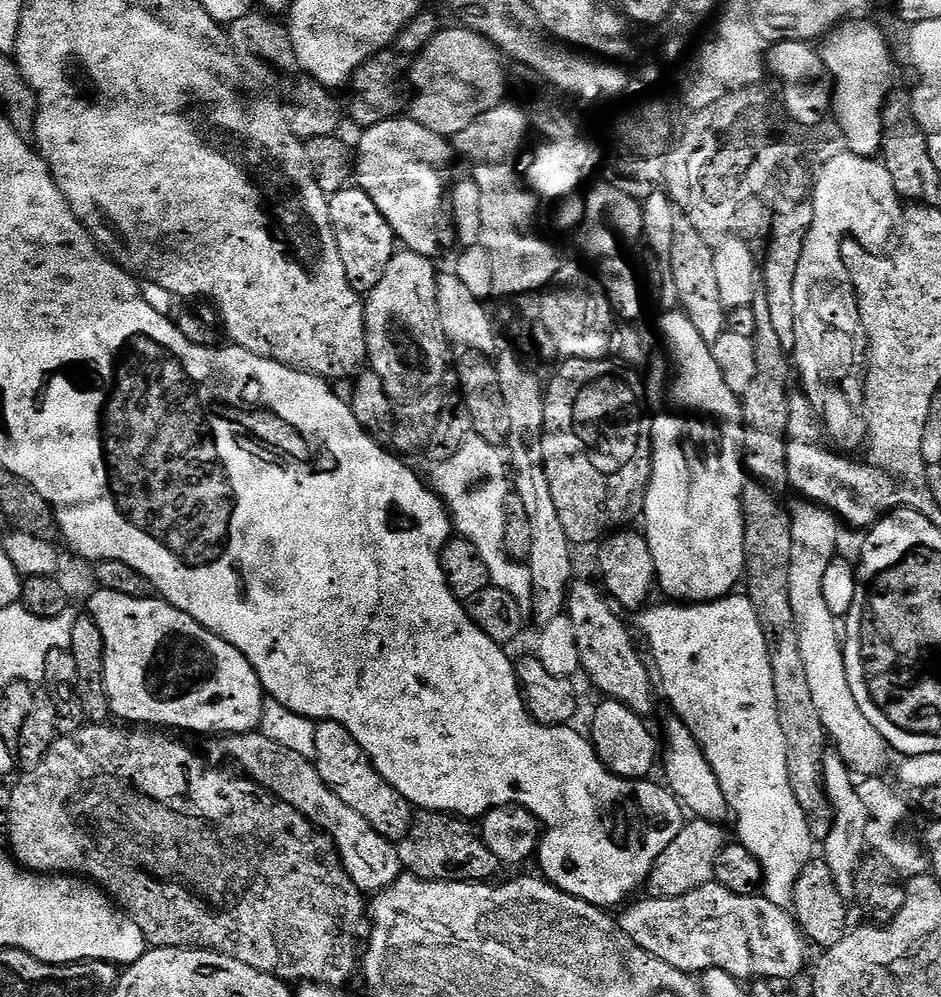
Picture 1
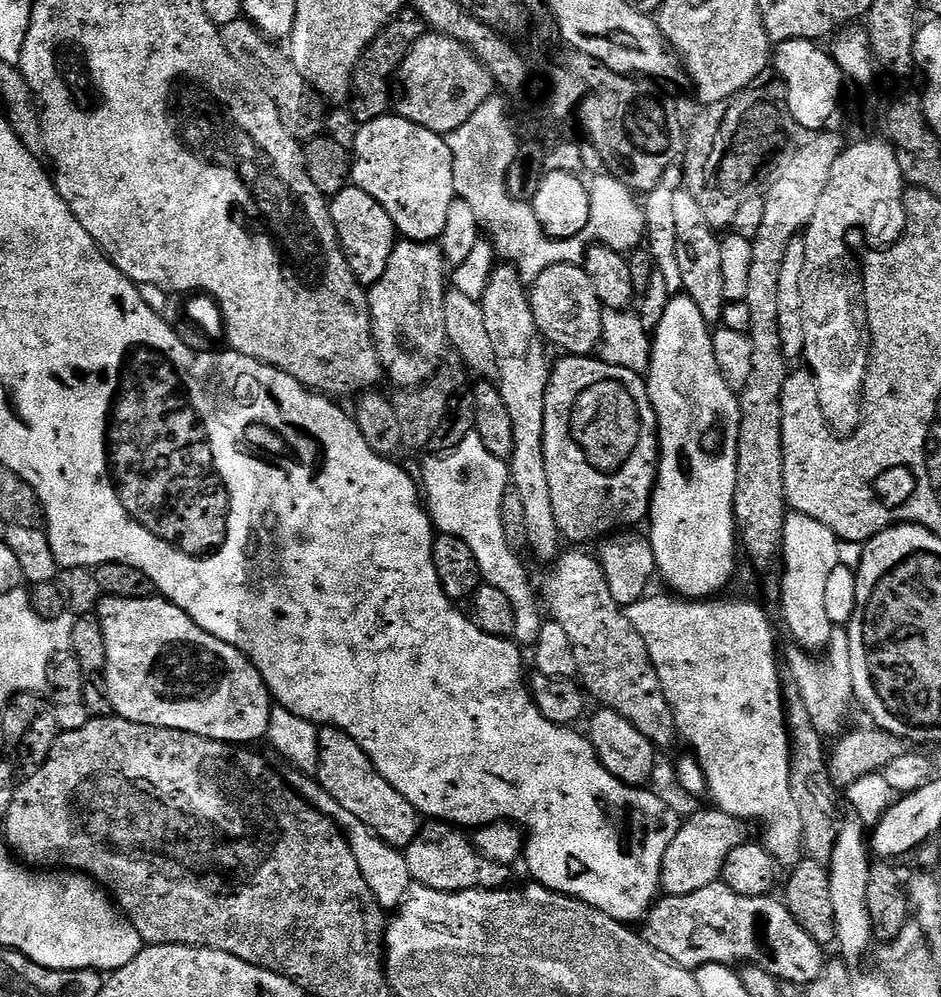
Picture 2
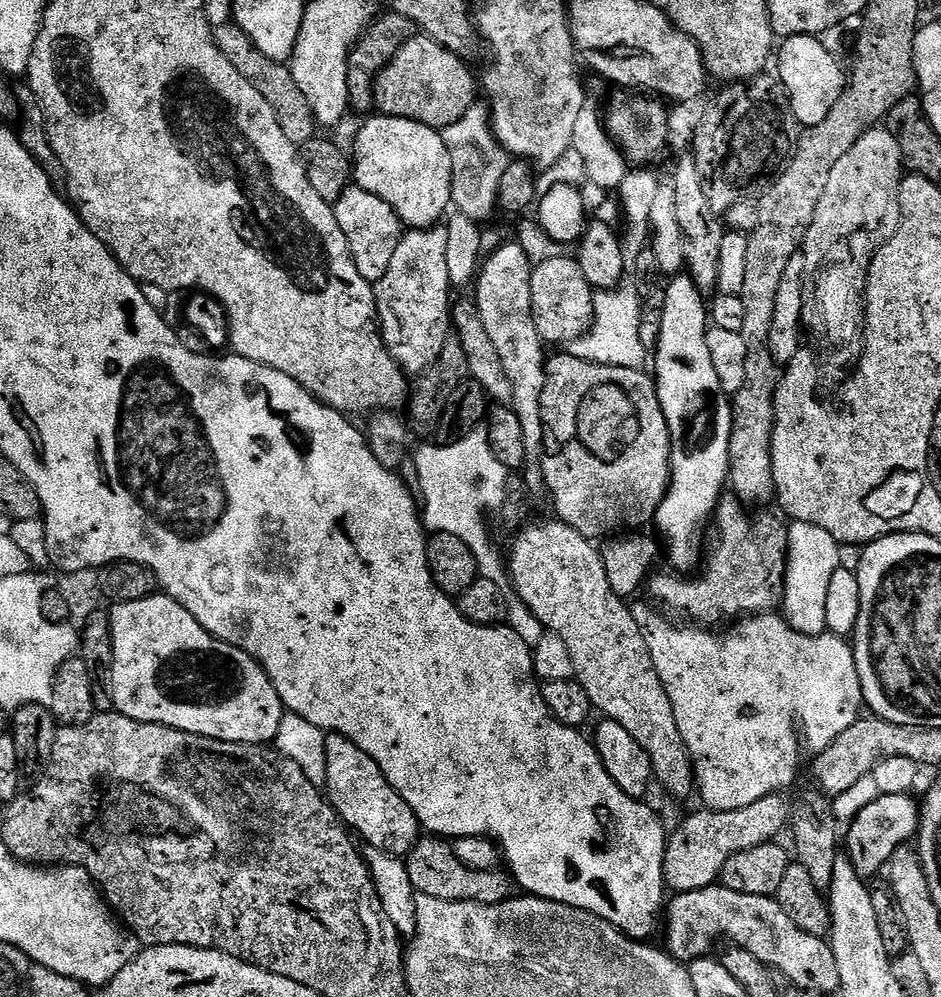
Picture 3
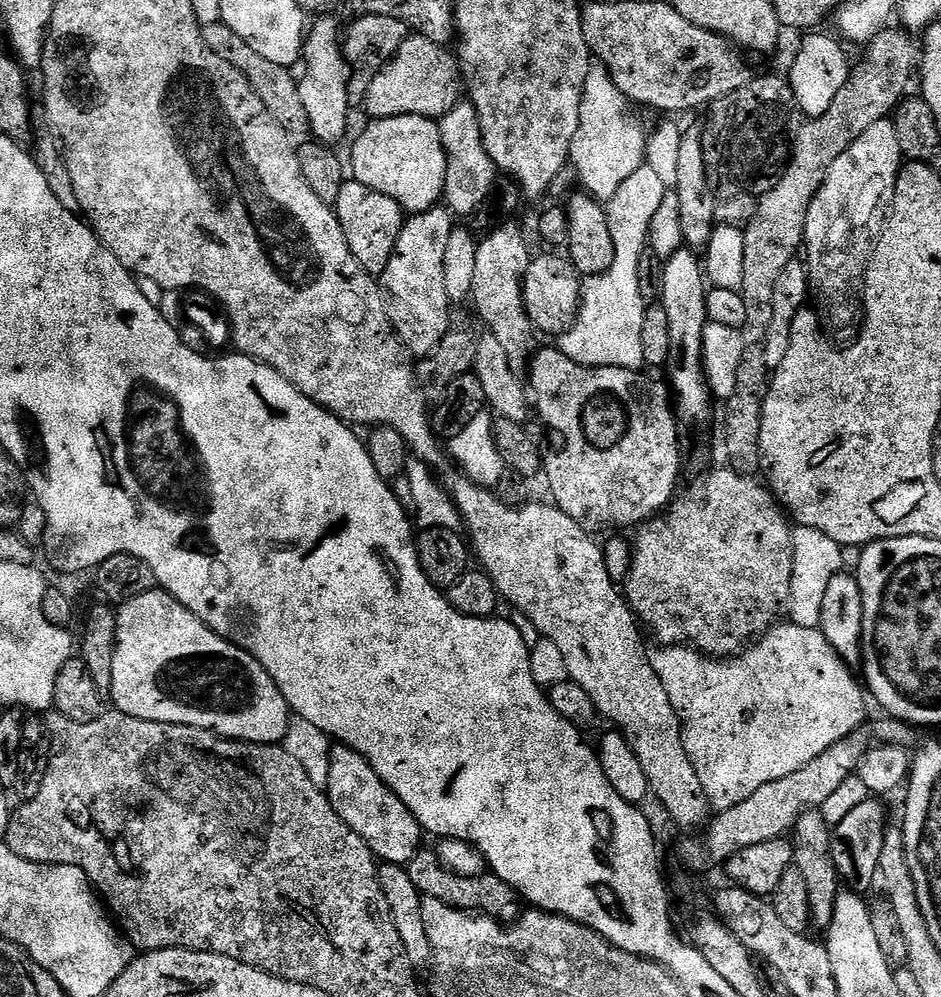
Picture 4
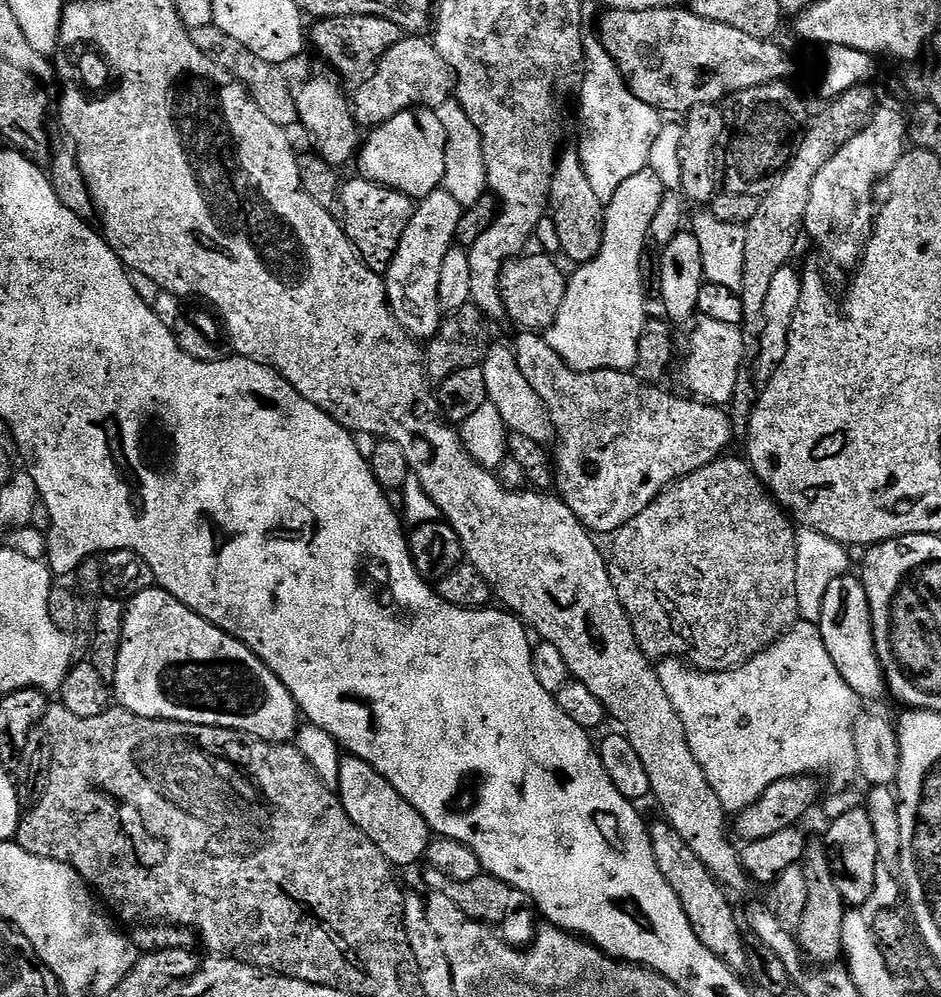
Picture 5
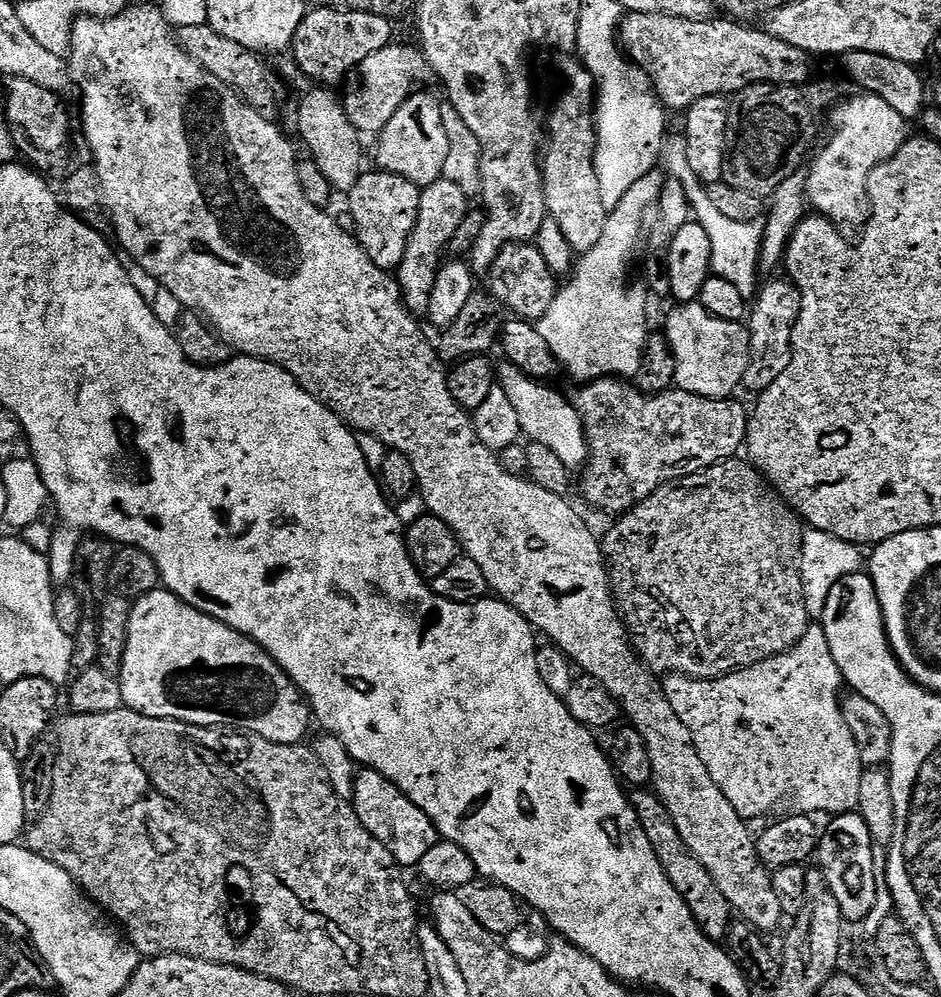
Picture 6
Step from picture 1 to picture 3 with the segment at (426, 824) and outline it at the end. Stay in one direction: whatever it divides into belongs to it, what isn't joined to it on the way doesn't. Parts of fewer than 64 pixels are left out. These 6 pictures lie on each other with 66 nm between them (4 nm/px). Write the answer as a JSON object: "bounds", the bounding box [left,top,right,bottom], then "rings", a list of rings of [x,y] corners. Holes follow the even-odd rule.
{"bounds":[406,834,514,904],"rings":[[[428,834],[417,840],[406,857],[406,863],[412,887],[421,896],[442,898],[443,900],[475,900],[482,904],[499,904],[502,900],[511,900],[514,895],[514,881],[511,875],[505,874],[503,871],[500,873],[499,870],[483,872],[482,870],[468,868],[458,860],[452,849],[452,844],[439,836]]]}

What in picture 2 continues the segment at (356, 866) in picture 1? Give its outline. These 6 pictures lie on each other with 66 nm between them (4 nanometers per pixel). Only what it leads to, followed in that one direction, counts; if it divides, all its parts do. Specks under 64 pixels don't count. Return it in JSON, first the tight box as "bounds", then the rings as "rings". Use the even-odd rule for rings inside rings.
{"bounds":[286,770,414,910],"rings":[[[295,770],[289,773],[289,776],[286,776],[287,783],[296,793],[309,804],[313,804],[324,816],[335,820],[337,828],[348,837],[348,845],[358,862],[358,870],[362,870],[362,878],[366,878],[366,886],[370,886],[380,907],[385,910],[399,908],[414,883],[410,870],[406,866],[403,851],[399,848],[392,848],[385,840],[375,836],[358,818],[354,818],[354,814],[342,810],[342,806],[338,806],[338,802],[334,802],[334,798],[330,798],[328,791],[311,775],[301,774]]]}

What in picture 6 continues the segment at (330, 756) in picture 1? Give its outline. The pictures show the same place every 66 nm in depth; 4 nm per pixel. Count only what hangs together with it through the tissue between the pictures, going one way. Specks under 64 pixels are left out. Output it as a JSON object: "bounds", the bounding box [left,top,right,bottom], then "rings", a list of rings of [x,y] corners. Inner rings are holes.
{"bounds":[350,767,438,869],"rings":[[[361,767],[355,773],[350,803],[364,829],[378,838],[378,842],[382,842],[386,850],[390,850],[401,869],[415,869],[423,855],[430,850],[430,846],[438,842],[438,833],[431,818],[418,810],[418,806],[414,806],[414,802],[410,802],[410,798],[406,798],[406,794],[402,794],[398,786],[394,786],[394,782],[390,782],[373,768]]]}

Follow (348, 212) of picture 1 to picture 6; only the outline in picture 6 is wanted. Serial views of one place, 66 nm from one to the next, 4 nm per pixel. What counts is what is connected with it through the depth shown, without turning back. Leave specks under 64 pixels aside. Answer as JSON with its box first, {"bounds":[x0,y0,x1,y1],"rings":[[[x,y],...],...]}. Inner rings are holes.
{"bounds":[347,171,422,270],"rings":[[[371,171],[361,174],[351,192],[347,193],[348,208],[352,211],[351,227],[354,229],[357,242],[370,258],[370,262],[374,262],[374,266],[385,270],[396,270],[399,269],[406,254],[410,234],[418,222],[422,189],[398,174]]]}

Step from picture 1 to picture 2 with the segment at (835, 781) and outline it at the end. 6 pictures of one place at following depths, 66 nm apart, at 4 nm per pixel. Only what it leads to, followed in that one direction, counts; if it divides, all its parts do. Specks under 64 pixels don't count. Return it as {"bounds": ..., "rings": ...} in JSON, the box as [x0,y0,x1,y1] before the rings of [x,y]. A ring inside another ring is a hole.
{"bounds":[828,818,873,961],"rings":[[[851,818],[839,825],[836,833],[836,841],[834,842],[834,854],[831,862],[828,863],[828,877],[830,878],[830,903],[834,906],[834,922],[836,923],[835,947],[840,947],[840,952],[845,961],[860,960],[868,952],[868,943],[873,943],[872,923],[870,922],[870,914],[868,913],[868,903],[866,902],[866,886],[868,885],[868,870],[870,867],[870,856],[866,851],[866,830],[859,823],[861,821]]]}

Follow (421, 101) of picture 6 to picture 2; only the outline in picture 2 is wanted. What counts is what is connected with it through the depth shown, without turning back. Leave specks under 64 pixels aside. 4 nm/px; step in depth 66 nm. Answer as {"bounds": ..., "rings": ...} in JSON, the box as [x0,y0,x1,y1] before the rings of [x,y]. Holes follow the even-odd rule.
{"bounds":[351,114,458,241],"rings":[[[395,114],[379,116],[355,130],[351,183],[366,190],[390,214],[403,239],[439,241],[446,230],[446,214],[450,214],[450,206],[458,198],[447,139]]]}

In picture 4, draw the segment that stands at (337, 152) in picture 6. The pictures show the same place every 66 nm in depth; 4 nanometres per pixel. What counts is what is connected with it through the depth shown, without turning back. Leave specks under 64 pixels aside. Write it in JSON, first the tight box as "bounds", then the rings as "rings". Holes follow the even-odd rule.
{"bounds":[299,18,350,146],"rings":[[[320,18],[312,29],[307,29],[302,44],[302,69],[304,77],[299,77],[302,106],[306,106],[306,118],[313,136],[319,143],[336,146],[348,132],[348,92],[350,93],[350,73],[342,51],[342,28],[332,20]]]}

